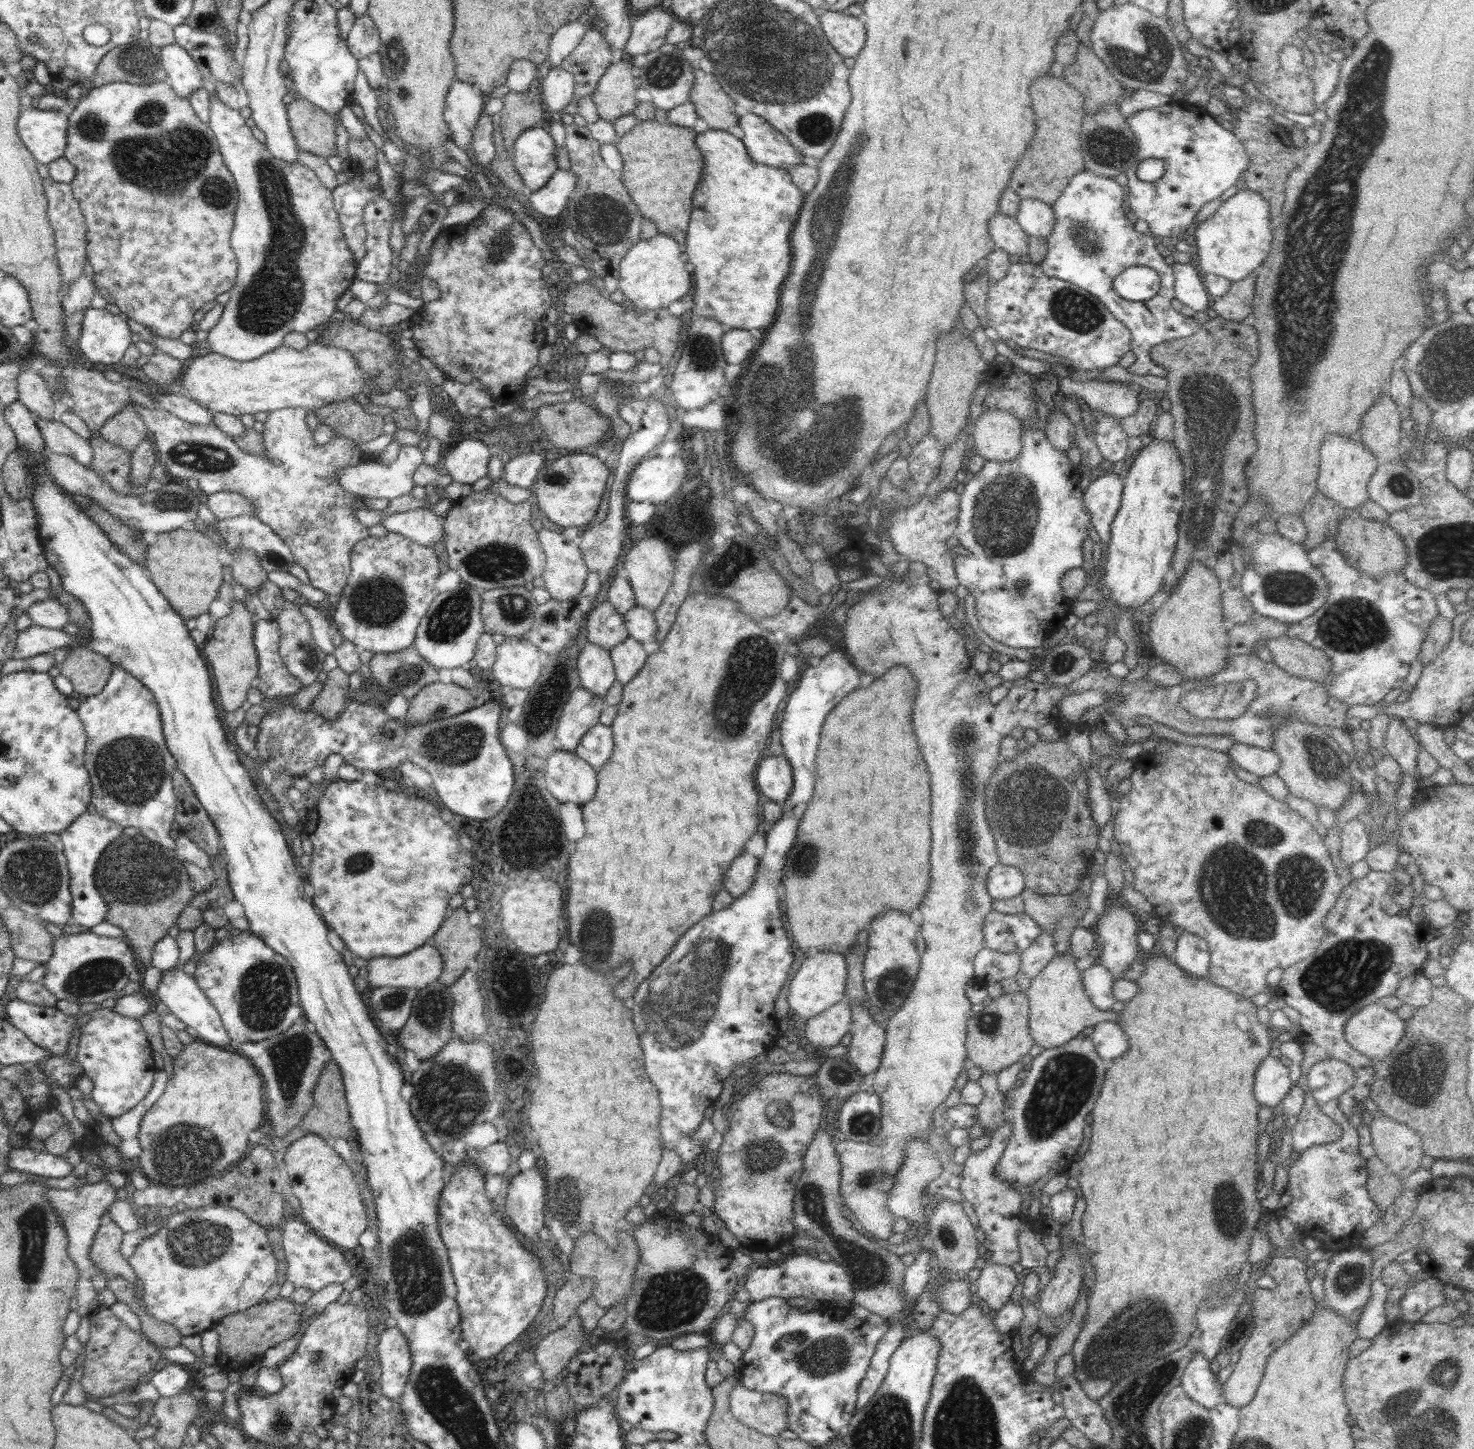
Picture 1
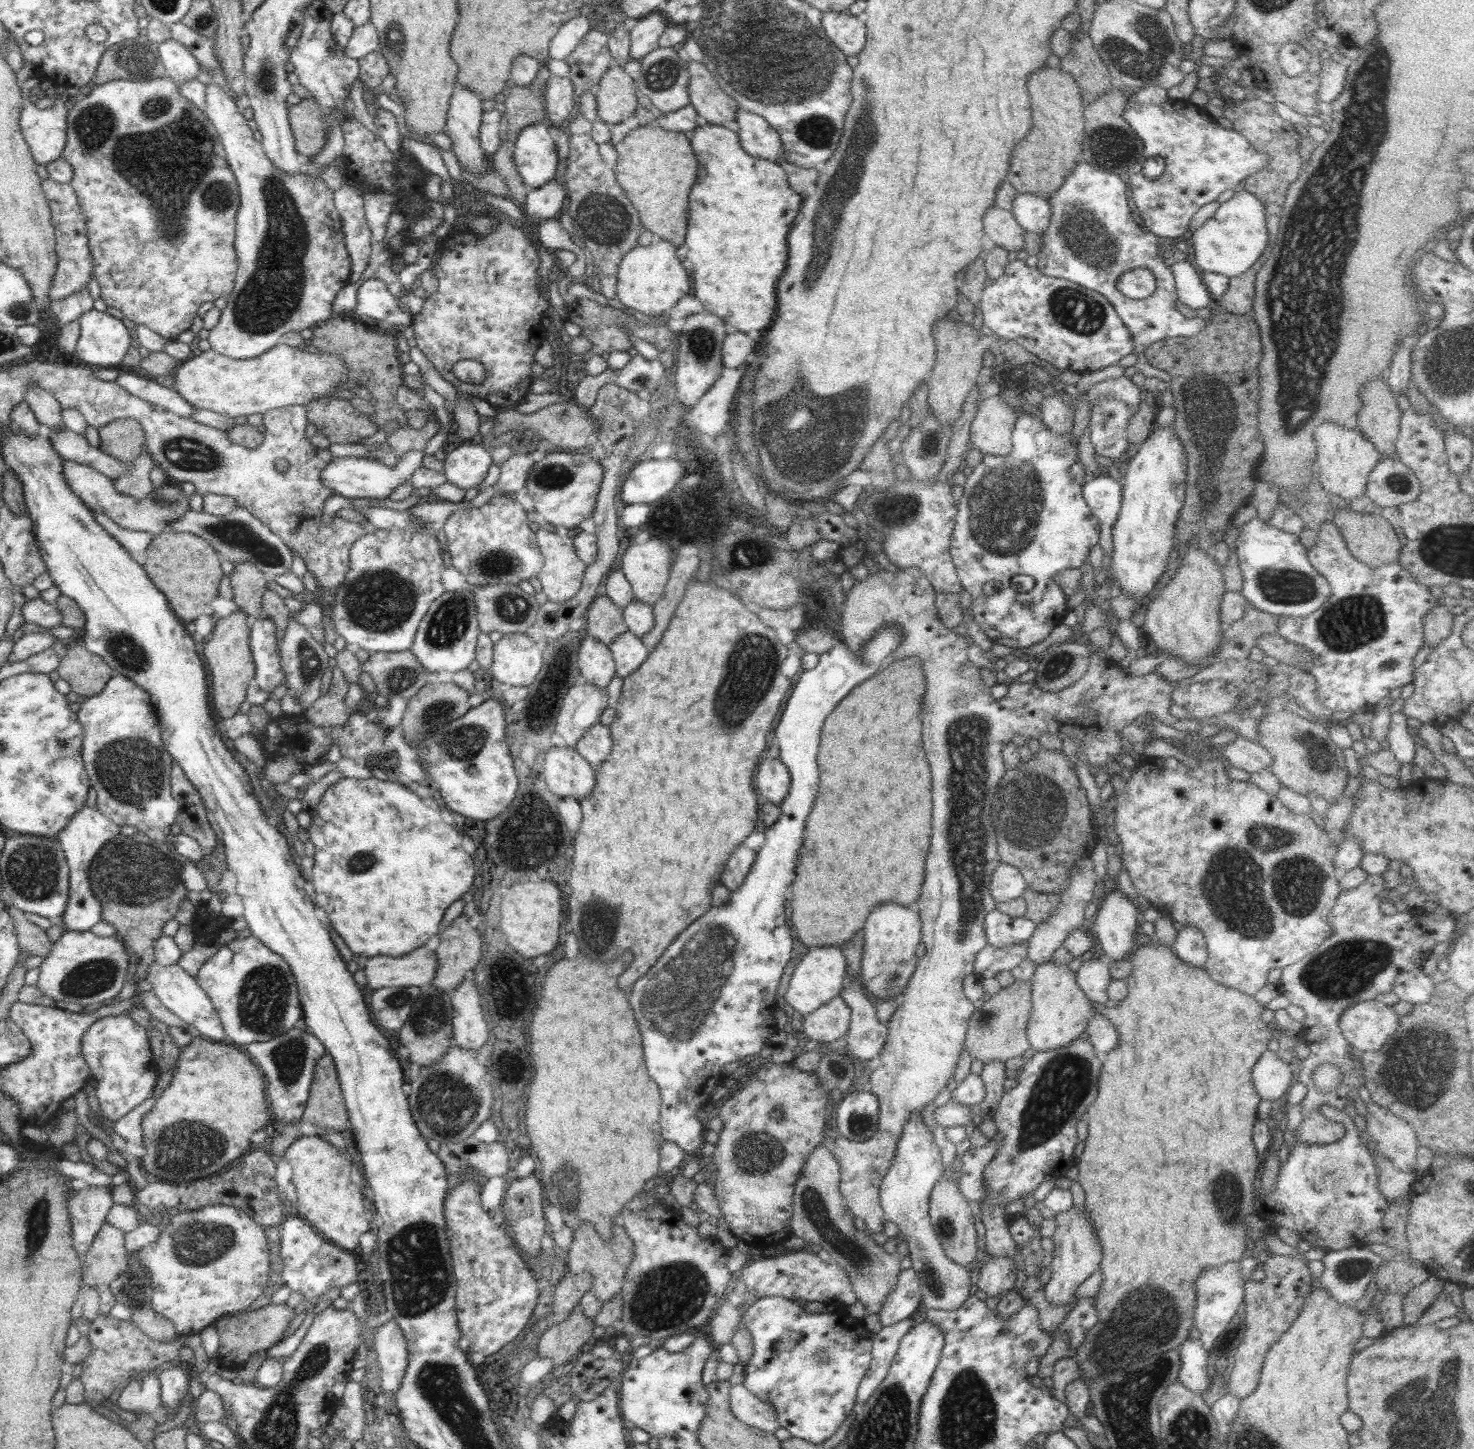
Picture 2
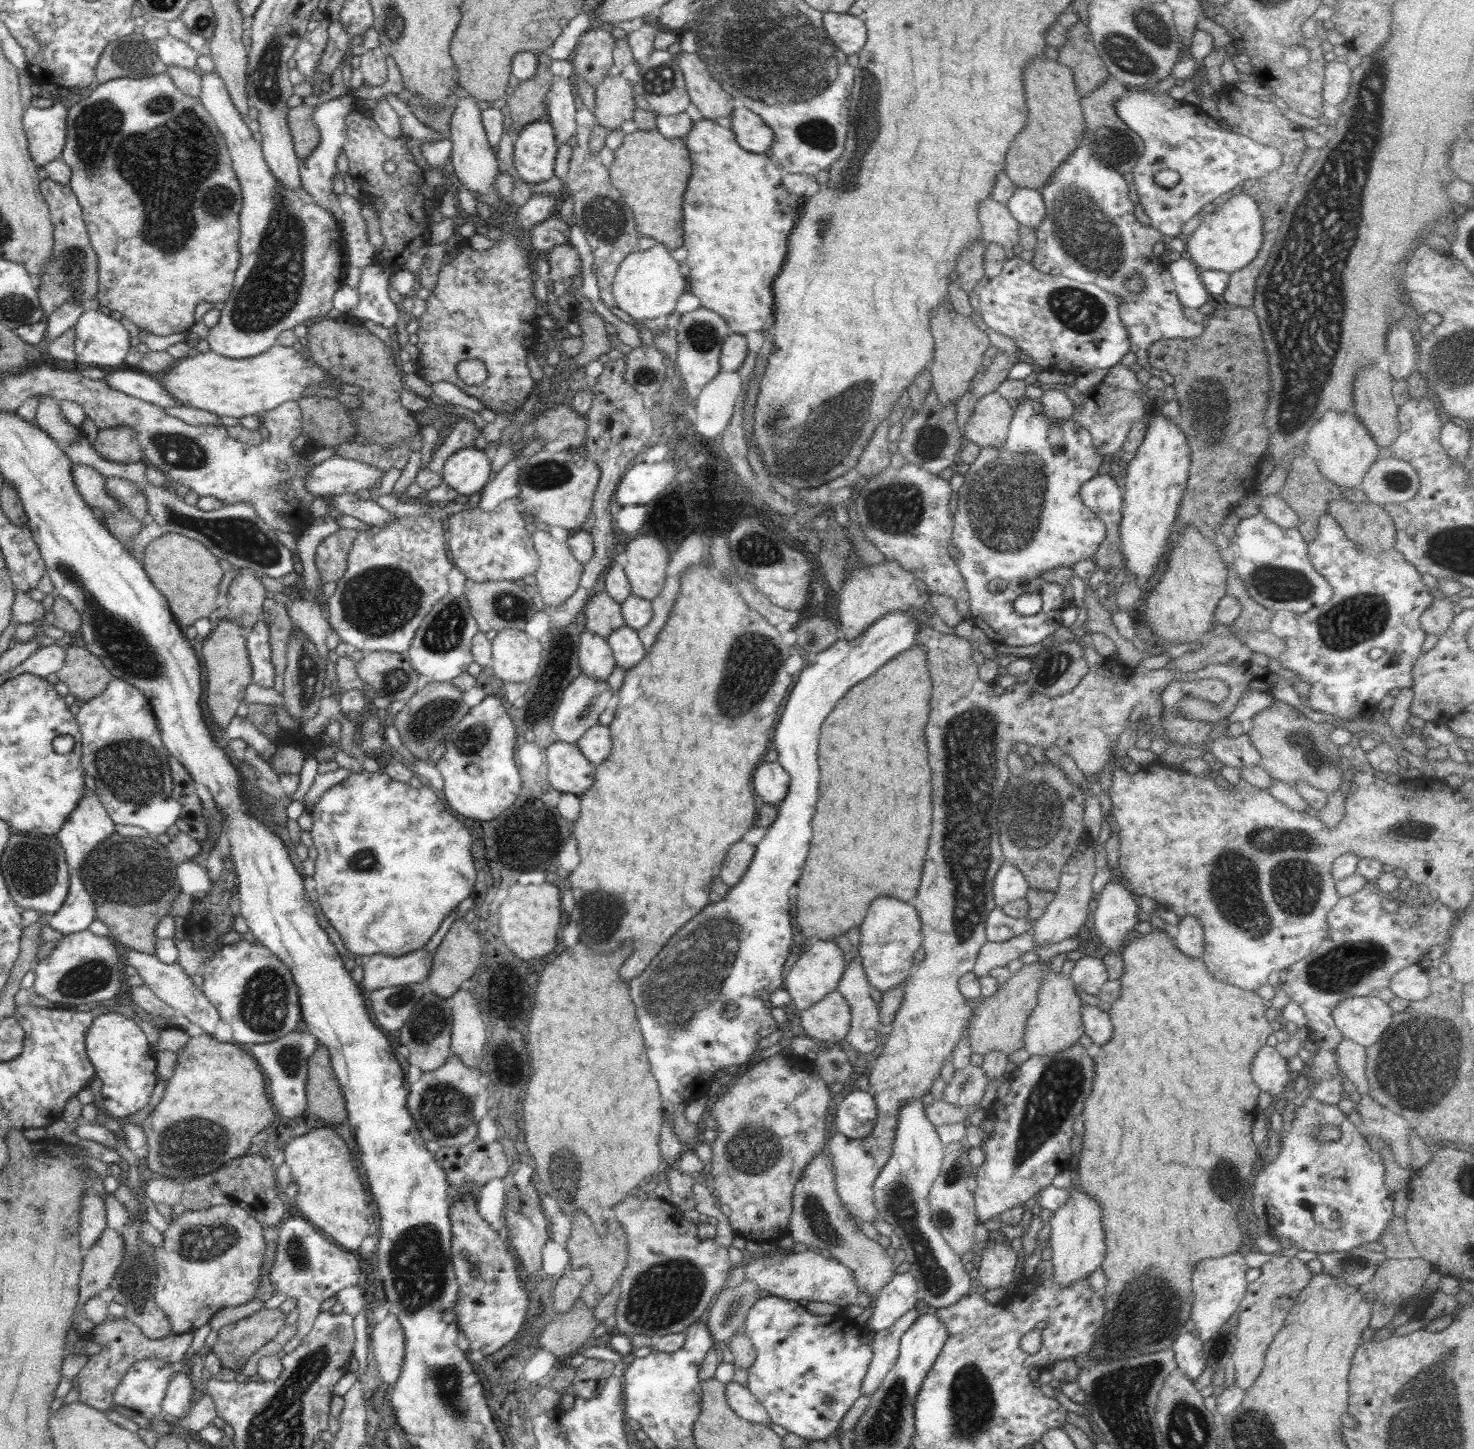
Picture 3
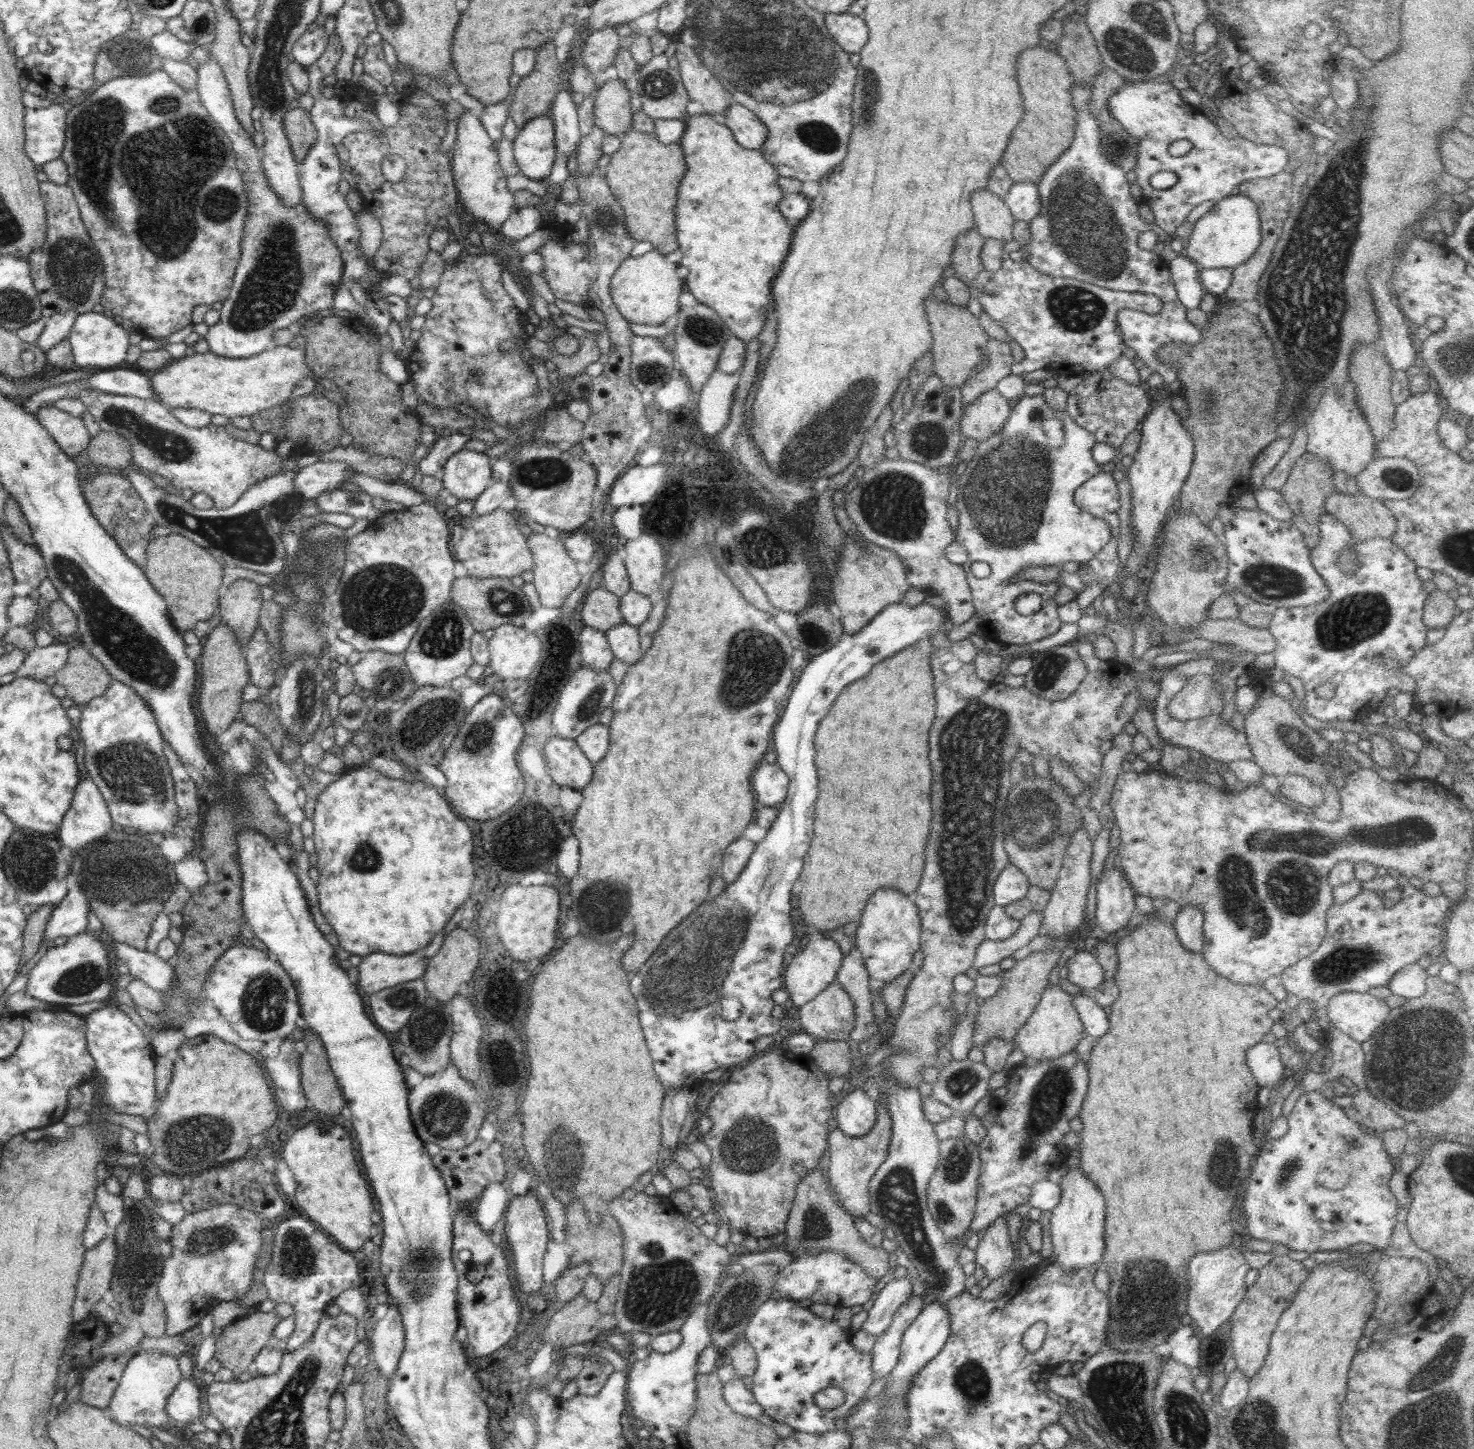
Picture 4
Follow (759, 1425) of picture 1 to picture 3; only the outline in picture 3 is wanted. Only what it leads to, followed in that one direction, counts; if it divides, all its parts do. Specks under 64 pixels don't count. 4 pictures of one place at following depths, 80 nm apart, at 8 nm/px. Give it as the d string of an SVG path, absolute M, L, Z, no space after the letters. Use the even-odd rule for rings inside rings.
M736 1382L726 1384L726 1401L740 1418L748 1420L749 1423L768 1426L771 1422L766 1409L756 1401L748 1388Z

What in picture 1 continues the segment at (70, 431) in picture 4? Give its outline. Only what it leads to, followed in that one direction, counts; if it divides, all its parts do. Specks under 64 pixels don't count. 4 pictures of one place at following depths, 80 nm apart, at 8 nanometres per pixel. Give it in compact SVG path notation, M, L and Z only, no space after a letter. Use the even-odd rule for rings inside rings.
M30 357L20 361L20 375L18 375L18 399L26 409L40 419L53 420L55 404L53 393L48 389L46 380L42 379L40 372L30 366Z

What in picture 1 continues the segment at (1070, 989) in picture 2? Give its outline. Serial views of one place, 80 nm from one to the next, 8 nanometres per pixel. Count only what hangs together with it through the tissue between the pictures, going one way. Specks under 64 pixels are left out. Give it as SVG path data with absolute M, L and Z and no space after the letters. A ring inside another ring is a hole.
M1070 953L1056 954L1038 976L1030 982L1025 994L1029 1000L1029 1031L1041 1048L1050 1049L1066 1044L1079 1036L1085 1028L1102 1021L1119 1022L1119 1008L1103 1011L1092 1004L1085 993L1082 978L1084 974L1074 964L1076 958Z

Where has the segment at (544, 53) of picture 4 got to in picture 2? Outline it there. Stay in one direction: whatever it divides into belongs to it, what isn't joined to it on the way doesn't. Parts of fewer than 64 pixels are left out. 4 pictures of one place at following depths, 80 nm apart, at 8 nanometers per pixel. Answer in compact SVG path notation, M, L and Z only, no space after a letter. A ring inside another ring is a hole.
M540 63L538 74L536 78L528 86L515 85L509 91L506 92L506 100L504 102L507 111L503 113L504 117L504 132L507 134L508 140L516 140L518 133L527 126L538 124L546 121L545 111L545 84L551 77L551 73L548 70L547 65Z

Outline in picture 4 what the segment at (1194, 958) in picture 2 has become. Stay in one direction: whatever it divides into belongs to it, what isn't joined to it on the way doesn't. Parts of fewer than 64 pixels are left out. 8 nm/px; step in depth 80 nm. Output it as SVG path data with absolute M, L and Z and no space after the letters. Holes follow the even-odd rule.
M1184 906L1178 912L1176 920L1174 920L1173 928L1176 931L1178 940L1182 946L1192 950L1192 952L1200 952L1204 944L1203 933L1204 916L1196 906Z

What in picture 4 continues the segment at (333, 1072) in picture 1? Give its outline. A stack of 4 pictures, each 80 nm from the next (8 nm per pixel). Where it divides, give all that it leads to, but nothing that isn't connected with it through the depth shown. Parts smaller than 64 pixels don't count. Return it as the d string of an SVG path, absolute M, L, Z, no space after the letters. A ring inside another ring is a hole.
M302 1017L297 1020L295 1034L303 1040L299 1067L305 1097L320 1115L340 1119L340 1109L344 1108L345 1100L330 1068L321 1038L309 1029Z

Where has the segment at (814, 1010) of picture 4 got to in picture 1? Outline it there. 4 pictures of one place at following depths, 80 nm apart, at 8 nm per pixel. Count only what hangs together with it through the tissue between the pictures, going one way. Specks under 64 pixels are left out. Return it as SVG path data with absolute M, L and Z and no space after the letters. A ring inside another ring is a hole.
M847 1003L833 1004L818 1016L806 1020L804 1036L808 1038L812 1052L823 1056L822 1048L839 1044L852 1027L851 1022L851 1008ZM817 1046L820 1049L816 1049Z

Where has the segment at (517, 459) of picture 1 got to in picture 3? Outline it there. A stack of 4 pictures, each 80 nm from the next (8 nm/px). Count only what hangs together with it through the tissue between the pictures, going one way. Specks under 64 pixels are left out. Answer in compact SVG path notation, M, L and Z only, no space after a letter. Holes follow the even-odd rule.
M517 459L507 462L498 475L485 484L479 508L482 511L492 511L502 501L518 498L520 494L517 481L518 475L519 466L517 465Z

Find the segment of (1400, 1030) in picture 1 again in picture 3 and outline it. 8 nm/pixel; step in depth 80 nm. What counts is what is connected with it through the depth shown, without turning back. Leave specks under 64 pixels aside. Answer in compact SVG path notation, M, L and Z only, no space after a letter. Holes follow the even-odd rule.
M1368 995L1338 1001L1331 1017L1344 1037L1366 1048L1390 1027L1392 1013L1386 1000Z

